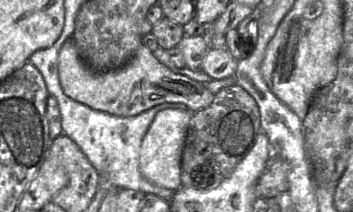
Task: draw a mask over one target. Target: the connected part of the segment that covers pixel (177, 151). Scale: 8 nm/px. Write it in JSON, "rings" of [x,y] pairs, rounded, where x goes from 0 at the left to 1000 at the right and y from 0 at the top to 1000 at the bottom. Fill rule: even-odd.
{"rings":[[[470,514],[450,528],[411,632],[394,731],[394,802],[425,863],[501,901],[513,877],[513,745],[530,618],[550,528]]]}

